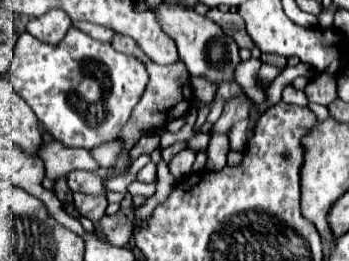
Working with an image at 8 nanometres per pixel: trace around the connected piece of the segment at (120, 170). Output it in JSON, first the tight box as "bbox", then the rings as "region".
{"bbox":[107,34,195,178],"region":[[[115,34],[113,40],[111,40],[111,44],[113,44],[115,50],[125,52],[125,54],[131,54],[131,56],[139,58],[139,60],[147,66],[149,84],[147,84],[147,88],[145,88],[145,92],[143,92],[141,102],[135,106],[131,118],[127,120],[127,124],[121,128],[121,132],[119,132],[119,136],[117,136],[117,138],[123,142],[123,148],[121,148],[121,154],[119,154],[119,158],[117,158],[117,162],[111,166],[111,172],[107,174],[107,178],[115,178],[115,176],[123,176],[123,174],[125,174],[125,170],[129,168],[129,152],[131,152],[131,148],[137,144],[137,140],[141,138],[141,134],[165,130],[169,122],[173,122],[173,120],[177,120],[177,118],[183,118],[183,116],[187,114],[187,110],[191,108],[193,100],[195,100],[193,90],[191,90],[191,80],[189,80],[191,76],[189,76],[189,72],[187,72],[187,66],[185,66],[181,60],[177,60],[177,62],[173,62],[173,64],[169,64],[169,66],[159,66],[159,64],[151,62],[149,58],[145,58],[145,54],[139,50],[139,46],[137,46],[137,42],[135,42],[133,38],[123,36],[123,34]]]}

